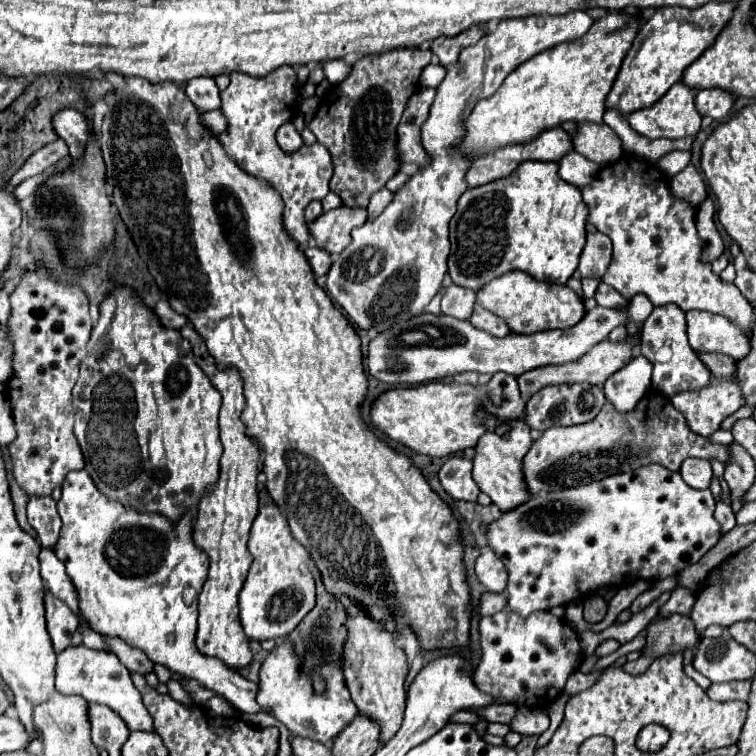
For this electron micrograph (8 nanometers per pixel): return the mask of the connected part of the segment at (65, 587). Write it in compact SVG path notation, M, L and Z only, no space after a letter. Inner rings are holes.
M48 548L40 550L40 574L42 578L46 578L48 590L58 596L60 600L64 600L76 614L78 614L78 598L76 598L76 588L72 586L72 582L66 576L64 564L56 558L56 554Z

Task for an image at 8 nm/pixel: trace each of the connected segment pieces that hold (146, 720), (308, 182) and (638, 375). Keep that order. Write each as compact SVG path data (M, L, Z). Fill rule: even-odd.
M84 644L68 646L56 658L56 690L60 690L62 694L78 694L88 702L112 706L112 710L128 724L130 730L154 732L152 716L142 704L140 692L134 688L128 668L112 652L92 650L92 648L86 648Z
M280 66L262 78L232 72L230 84L222 92L222 112L230 124L228 130L218 136L218 140L244 172L256 178L264 178L280 192L284 200L284 228L298 244L304 244L310 238L308 226L304 222L304 208L312 200L322 200L330 192L328 182L332 178L332 158L330 152L319 142L284 154L274 138L278 126L292 120L300 112L296 82L298 76L292 66Z
M636 356L606 380L606 400L610 400L618 412L634 410L638 400L650 390L650 376L652 364L644 356Z

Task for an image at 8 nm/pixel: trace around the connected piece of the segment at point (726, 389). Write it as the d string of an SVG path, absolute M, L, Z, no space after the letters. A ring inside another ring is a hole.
M698 352L698 358L704 362L704 366L708 366L708 370L712 374L712 382L698 390L686 390L686 392L674 394L670 398L670 402L674 404L676 410L680 410L684 414L690 430L694 430L700 436L712 436L720 428L722 420L728 418L730 414L734 414L746 402L744 402L742 390L736 380L736 360L734 358L730 358L726 354L716 354L716 352Z

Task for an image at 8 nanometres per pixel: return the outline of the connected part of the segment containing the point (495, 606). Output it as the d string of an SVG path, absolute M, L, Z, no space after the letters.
M486 592L486 594L482 596L482 602L480 602L480 612L482 612L482 616L496 614L496 612L504 610L506 602L508 602L508 598L506 598L506 594L504 594L504 592L502 592L502 594Z

